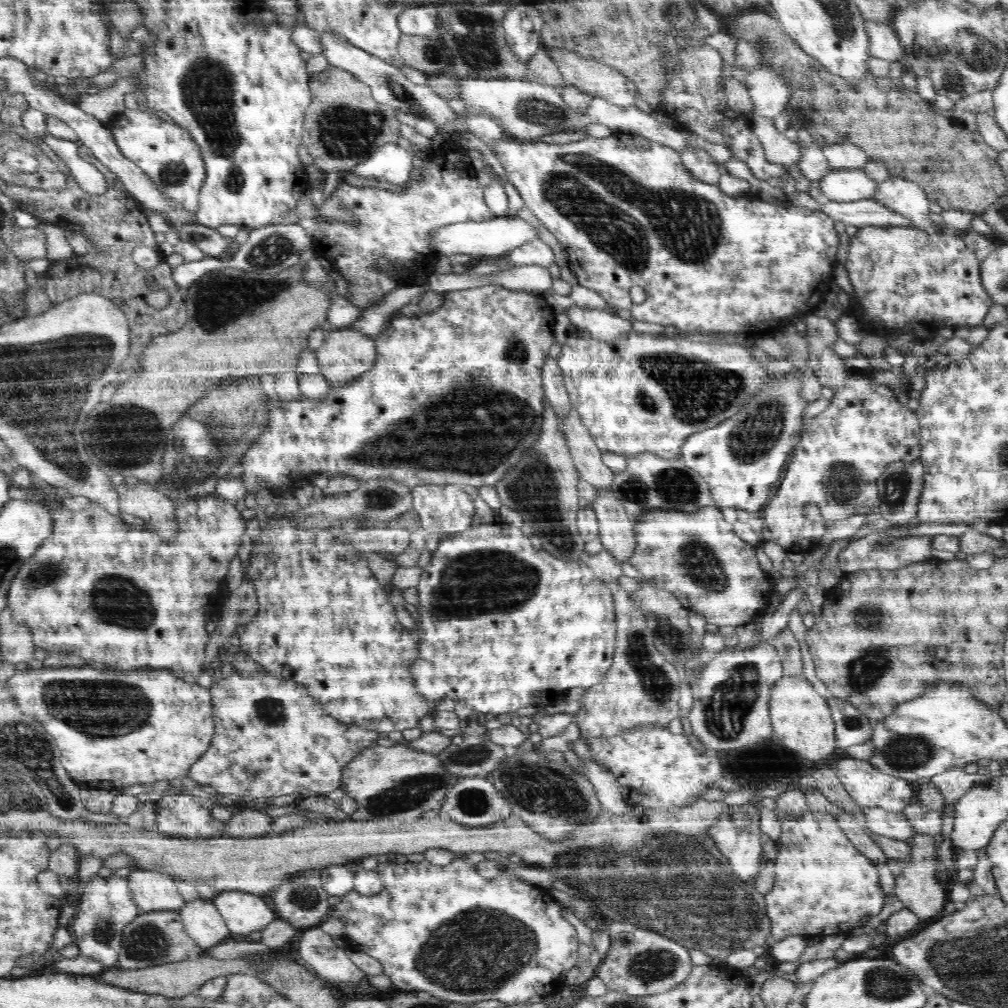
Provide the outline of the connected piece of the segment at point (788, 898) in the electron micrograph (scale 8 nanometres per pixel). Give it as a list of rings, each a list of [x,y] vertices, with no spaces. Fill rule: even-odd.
[[[806,810],[800,817],[786,817],[781,824],[777,840],[778,853],[774,862],[775,883],[764,895],[766,914],[771,922],[769,946],[792,935],[827,937],[849,934],[862,918],[878,916],[884,906],[885,896],[878,881],[878,868],[866,858],[838,827],[835,816]]]

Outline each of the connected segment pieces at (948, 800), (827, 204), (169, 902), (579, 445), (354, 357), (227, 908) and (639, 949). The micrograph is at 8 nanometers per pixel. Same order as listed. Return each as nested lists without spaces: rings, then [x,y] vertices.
[[[952,768],[952,770],[946,770],[936,776],[929,778],[934,786],[939,788],[940,794],[943,798],[942,811],[944,813],[944,806],[955,806],[955,804],[960,800],[960,797],[972,786],[978,782],[984,780],[984,775],[977,772],[974,774],[968,774],[964,771],[964,768]]]
[[[872,198],[844,203],[824,200],[819,211],[834,222],[842,222],[844,226],[856,226],[858,229],[864,226],[877,226],[878,228],[911,226],[907,218],[876,203]]]
[[[133,868],[126,879],[134,902],[142,912],[180,910],[187,903],[171,876]]]
[[[570,409],[561,424],[573,463],[579,472],[579,478],[596,487],[597,493],[611,488],[614,472],[602,462],[600,451],[594,442],[594,437],[580,415]]]
[[[334,328],[332,332],[326,334],[322,346],[315,351],[319,362],[319,372],[329,382],[332,389],[350,384],[361,374],[372,370],[377,359],[375,344],[374,339],[364,336],[354,329],[336,330]]]
[[[221,891],[211,901],[234,934],[246,935],[261,931],[277,917],[272,906],[257,894]]]
[[[613,921],[607,925],[606,930],[609,932],[609,937],[603,949],[603,961],[595,974],[605,983],[608,991],[626,993],[635,997],[662,994],[684,982],[693,969],[690,950],[678,942],[674,942],[671,938],[627,922]]]

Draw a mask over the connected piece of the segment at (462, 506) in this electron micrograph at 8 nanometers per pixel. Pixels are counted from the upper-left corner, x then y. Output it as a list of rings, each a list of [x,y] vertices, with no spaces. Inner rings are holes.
[[[423,484],[411,489],[413,509],[419,514],[421,527],[429,533],[454,534],[464,532],[472,524],[474,503],[472,497],[464,491],[465,485]]]

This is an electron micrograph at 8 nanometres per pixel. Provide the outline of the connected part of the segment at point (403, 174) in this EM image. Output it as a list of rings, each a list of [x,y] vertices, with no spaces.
[[[404,142],[386,143],[368,158],[359,162],[353,171],[366,178],[376,178],[394,185],[406,186],[410,182],[413,152]]]

